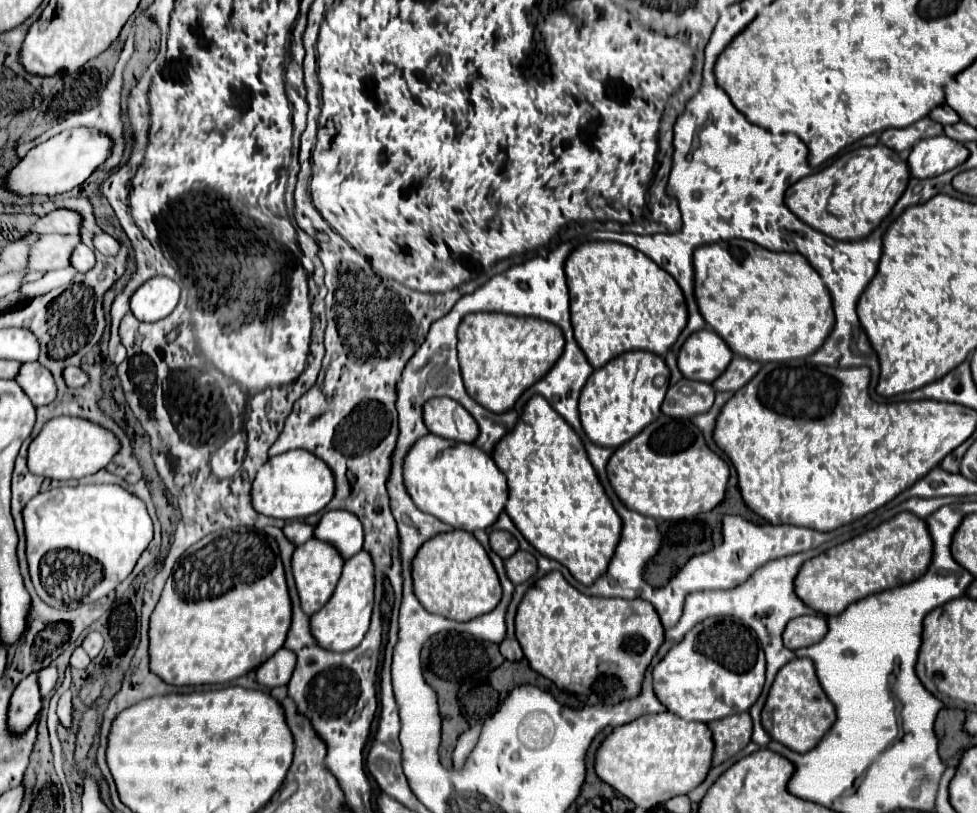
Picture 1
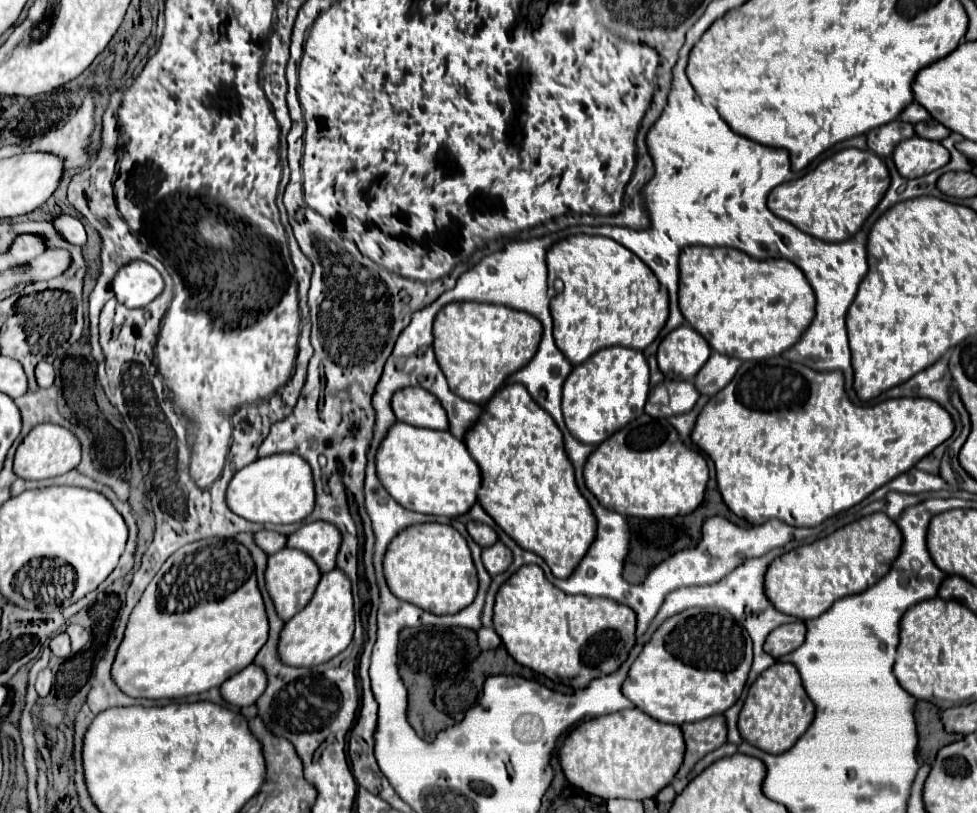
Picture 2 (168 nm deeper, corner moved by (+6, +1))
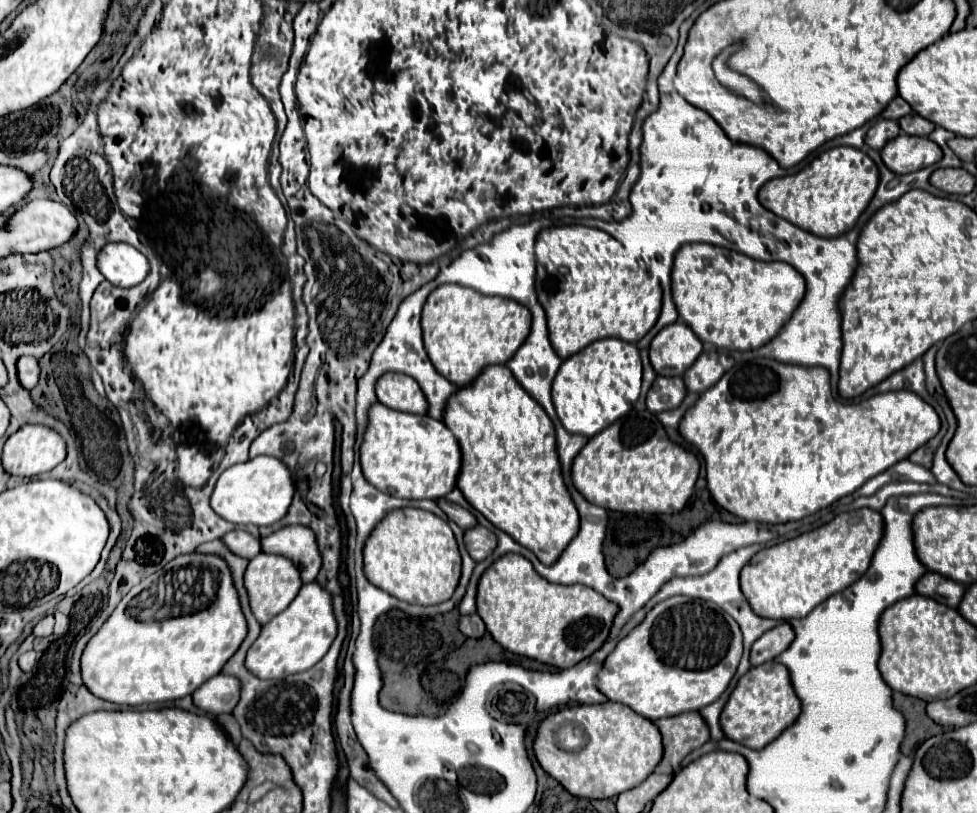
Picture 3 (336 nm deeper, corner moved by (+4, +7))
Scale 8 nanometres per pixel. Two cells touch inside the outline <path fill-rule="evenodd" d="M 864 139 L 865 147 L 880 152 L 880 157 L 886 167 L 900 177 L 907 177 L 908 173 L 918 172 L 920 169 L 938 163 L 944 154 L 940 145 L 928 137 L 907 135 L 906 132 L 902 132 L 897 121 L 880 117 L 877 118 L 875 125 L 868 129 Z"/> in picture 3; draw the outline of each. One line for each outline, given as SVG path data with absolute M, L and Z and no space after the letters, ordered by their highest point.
M878 117L875 125L868 129L865 135L865 147L881 152L881 149L883 149L887 142L895 139L897 135L900 135L900 132L902 130L897 121Z
M900 132L881 149L880 157L892 173L907 177L908 173L938 163L943 157L940 145L928 137L907 135Z

